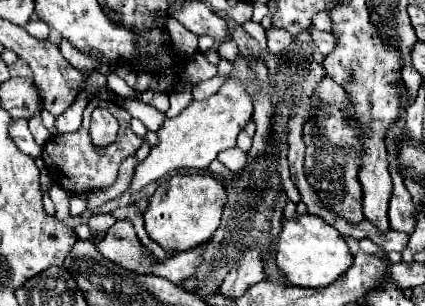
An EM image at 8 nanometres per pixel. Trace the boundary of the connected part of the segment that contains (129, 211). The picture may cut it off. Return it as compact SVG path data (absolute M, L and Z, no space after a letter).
M126 206L126 208L116 208L116 210L112 210L112 216L114 218L118 218L118 220L130 220L132 224L134 224L134 228L136 228L136 232L138 232L138 238L140 240L144 240L144 246L148 246L152 252L156 252L154 256L158 256L158 260L164 260L164 252L162 252L162 248L156 244L156 242L152 242L150 240L150 236L146 234L146 230L144 230L144 220L142 220L142 212L140 212L140 208L138 206Z

